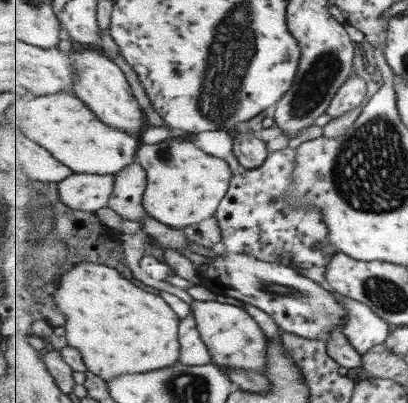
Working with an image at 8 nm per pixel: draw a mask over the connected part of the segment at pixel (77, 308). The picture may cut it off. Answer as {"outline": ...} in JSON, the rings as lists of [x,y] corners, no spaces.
{"outline":[[[93,262],[79,263],[77,266],[73,267],[71,272],[67,272],[65,276],[63,276],[63,279],[61,279],[60,282],[60,287],[54,292],[54,297],[57,307],[61,309],[61,313],[63,313],[65,319],[67,319],[64,328],[68,344],[81,351],[81,354],[84,356],[83,360],[88,366],[88,370],[94,372],[97,376],[103,378],[103,380],[109,382],[111,379],[115,379],[116,376],[124,375],[125,373],[146,373],[151,372],[151,370],[156,371],[162,368],[167,368],[172,364],[180,362],[181,343],[179,336],[181,318],[173,311],[172,306],[168,304],[168,301],[166,301],[163,296],[146,292],[139,288],[139,286],[135,286],[135,284],[132,284],[129,280],[121,276],[115,268],[103,264],[93,264]]]}

